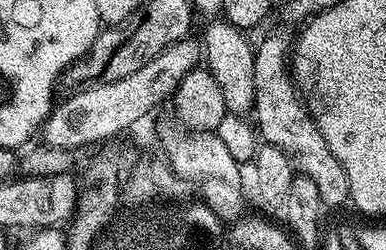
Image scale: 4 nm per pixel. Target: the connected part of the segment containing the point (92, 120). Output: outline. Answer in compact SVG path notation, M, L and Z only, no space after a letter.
M183 40L164 48L164 52L155 55L148 64L144 64L144 68L136 68L132 76L124 76L124 80L99 82L97 89L88 91L79 88L66 96L70 98L63 102L61 99L42 124L41 141L47 146L72 152L76 150L76 146L88 146L92 142L112 138L121 130L129 131L130 126L140 120L154 102L167 101L180 80L184 80L184 76L199 65L199 43L190 41Z

